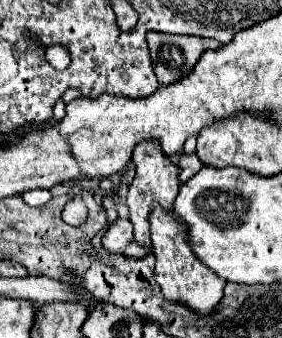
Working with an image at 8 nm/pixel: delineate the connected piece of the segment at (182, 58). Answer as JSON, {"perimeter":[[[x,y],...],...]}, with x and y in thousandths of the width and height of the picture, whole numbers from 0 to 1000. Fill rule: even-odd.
{"perimeter":[[[532,92],[518,104],[539,198],[560,228],[560,246],[603,251],[645,228],[660,228],[709,163],[730,145],[773,145],[780,127],[723,109],[674,109],[674,104],[589,104]]]}

